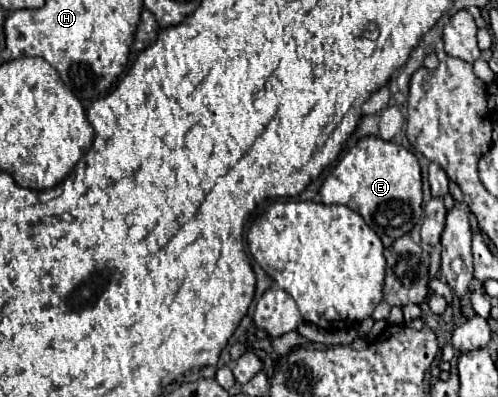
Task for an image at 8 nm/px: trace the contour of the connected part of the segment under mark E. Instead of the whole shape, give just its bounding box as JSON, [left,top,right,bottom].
[319,137,423,239]

